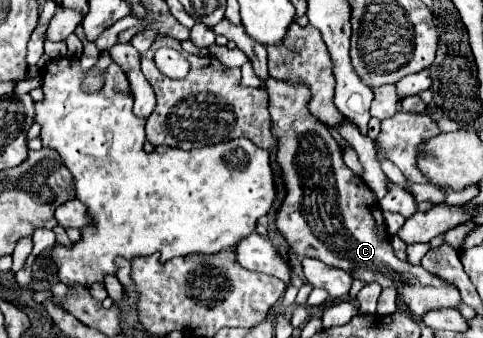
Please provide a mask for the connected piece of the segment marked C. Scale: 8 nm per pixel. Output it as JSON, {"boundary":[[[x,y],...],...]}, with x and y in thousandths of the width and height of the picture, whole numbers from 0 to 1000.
{"boundary":[[[553,237],[553,266],[557,266],[557,331],[565,349],[565,391],[569,408],[578,414],[573,426],[573,485],[586,509],[590,527],[590,556],[594,580],[573,627],[573,675],[598,716],[611,751],[619,757],[640,757],[656,763],[681,787],[718,799],[731,822],[756,828],[756,834],[785,834],[793,852],[822,852],[826,870],[834,876],[839,899],[855,923],[859,947],[872,947],[876,923],[892,911],[938,911],[946,905],[950,888],[950,858],[942,846],[921,846],[905,817],[888,811],[872,787],[847,787],[843,775],[826,769],[814,751],[810,716],[805,716],[805,686],[797,669],[793,627],[785,615],[781,580],[764,562],[764,550],[718,497],[718,485],[706,467],[706,432],[694,420],[685,402],[681,379],[660,361],[636,320],[644,296],[644,266],[627,243],[598,243],[598,237]]]}

